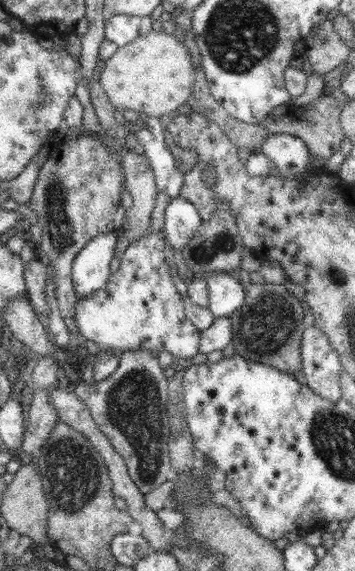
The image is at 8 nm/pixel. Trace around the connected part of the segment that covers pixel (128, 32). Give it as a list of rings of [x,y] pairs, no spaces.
[[[112,16],[106,22],[105,38],[118,47],[126,46],[136,38],[153,31],[152,22],[149,16]]]

